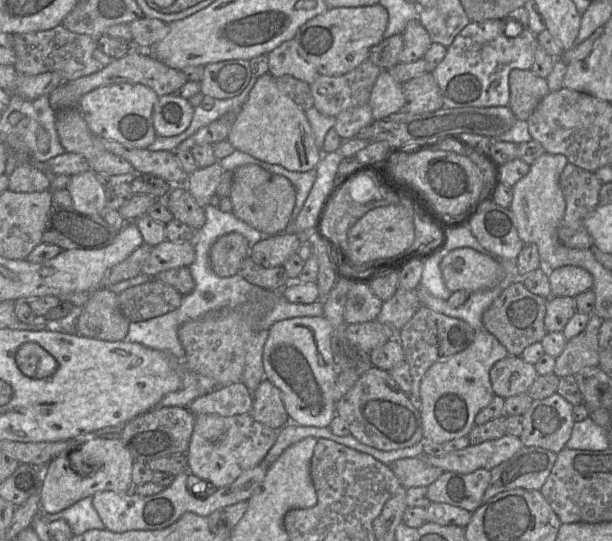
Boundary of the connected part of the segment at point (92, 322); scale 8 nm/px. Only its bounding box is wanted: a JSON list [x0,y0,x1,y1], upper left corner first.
[76,288,130,341]

